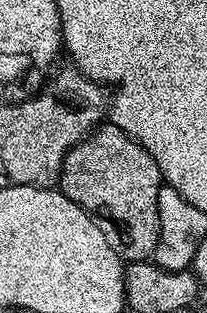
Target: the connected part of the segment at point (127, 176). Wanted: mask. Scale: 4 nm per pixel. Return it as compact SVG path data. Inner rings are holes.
M101 124L83 138L66 156L60 169L58 188L74 204L78 204L89 212L100 210L101 219L109 218L112 222L120 222L120 242L118 238L118 253L125 263L146 262L156 253L160 225L158 224L158 192L162 185L160 169L154 164L154 156L142 148L118 124Z

